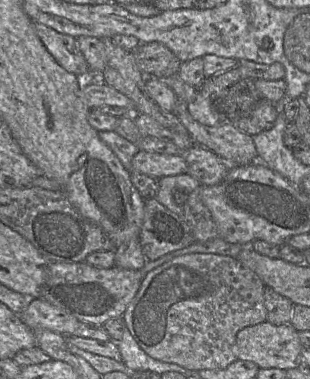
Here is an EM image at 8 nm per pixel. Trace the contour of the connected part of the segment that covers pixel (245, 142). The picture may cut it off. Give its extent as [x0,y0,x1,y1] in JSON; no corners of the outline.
[173,99,258,166]

